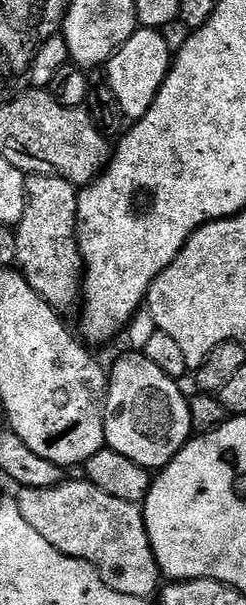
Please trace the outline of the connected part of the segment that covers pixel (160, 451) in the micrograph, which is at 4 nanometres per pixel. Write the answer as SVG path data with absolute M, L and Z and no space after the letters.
M141 353L123 355L112 367L109 367L107 381L107 400L105 401L105 437L106 446L110 450L121 453L121 457L129 457L129 461L137 461L137 465L148 469L168 467L177 457L177 453L188 439L192 438L191 405L188 396L183 396L180 384L169 373L164 373L158 365L153 365L149 357Z

